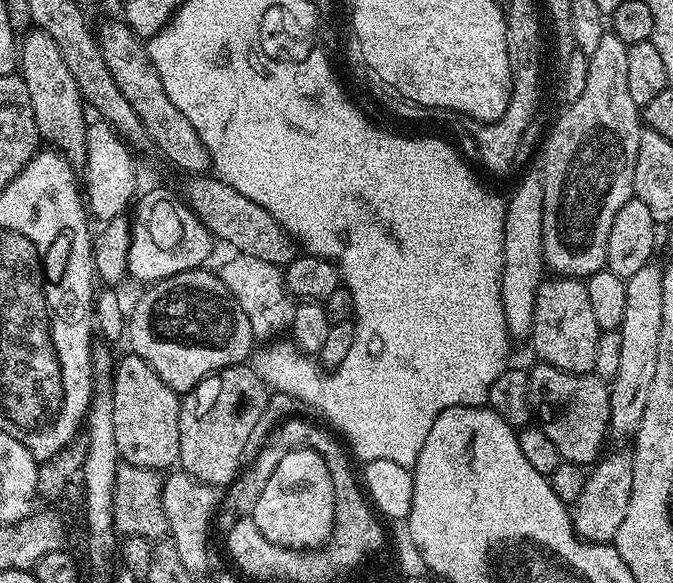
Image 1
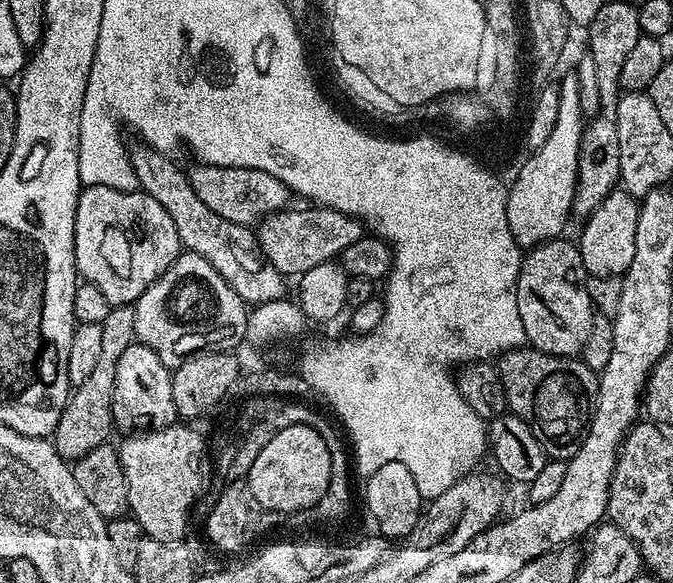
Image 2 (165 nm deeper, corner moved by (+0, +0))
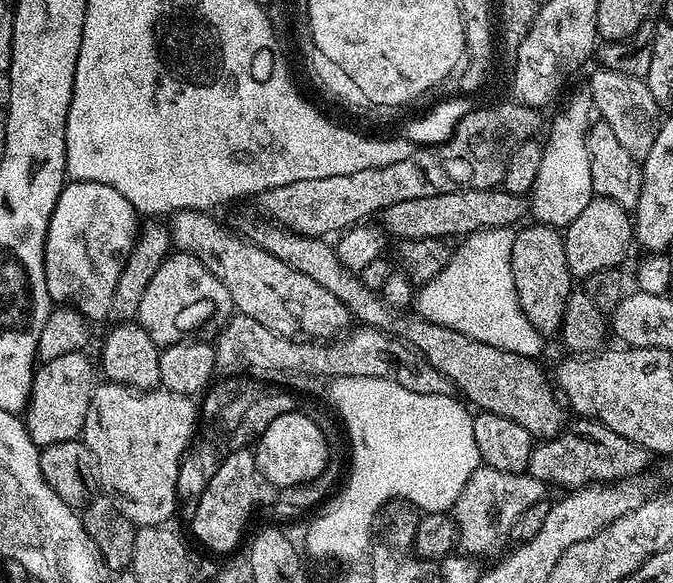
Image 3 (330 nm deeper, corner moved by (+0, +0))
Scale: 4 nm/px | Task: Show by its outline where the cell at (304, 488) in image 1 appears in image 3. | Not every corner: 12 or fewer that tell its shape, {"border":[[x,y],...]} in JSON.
{"border":[[304,410],[282,414],[254,444],[277,490],[322,474],[330,449]]}

